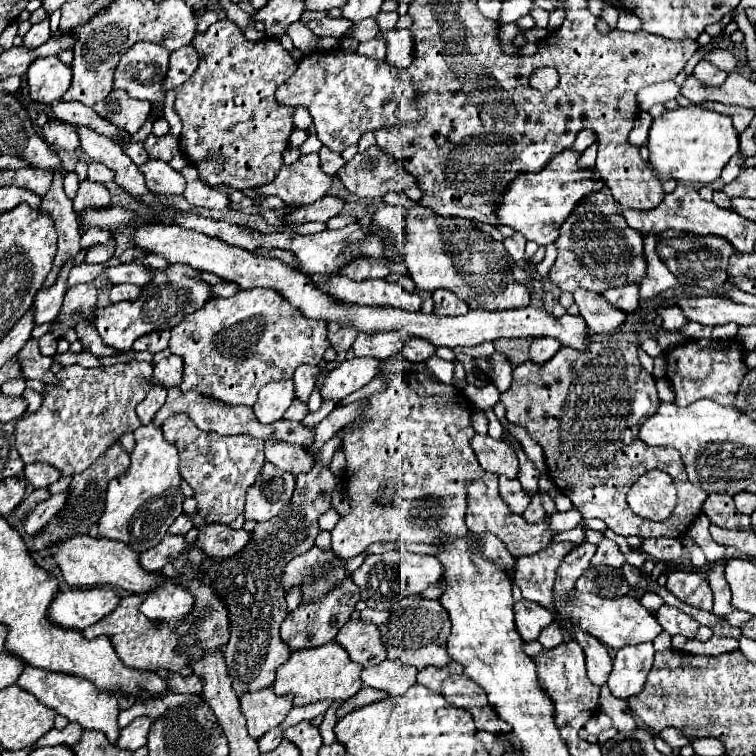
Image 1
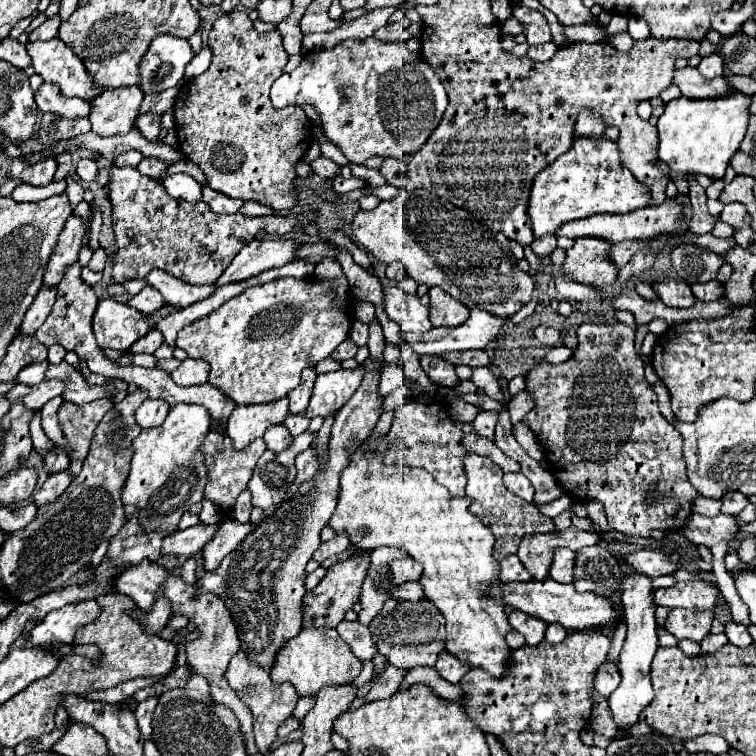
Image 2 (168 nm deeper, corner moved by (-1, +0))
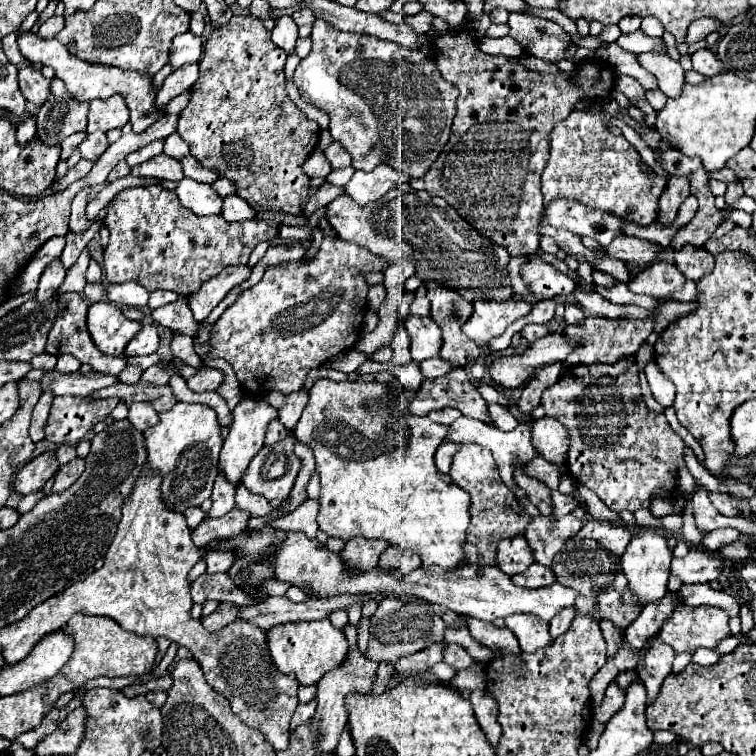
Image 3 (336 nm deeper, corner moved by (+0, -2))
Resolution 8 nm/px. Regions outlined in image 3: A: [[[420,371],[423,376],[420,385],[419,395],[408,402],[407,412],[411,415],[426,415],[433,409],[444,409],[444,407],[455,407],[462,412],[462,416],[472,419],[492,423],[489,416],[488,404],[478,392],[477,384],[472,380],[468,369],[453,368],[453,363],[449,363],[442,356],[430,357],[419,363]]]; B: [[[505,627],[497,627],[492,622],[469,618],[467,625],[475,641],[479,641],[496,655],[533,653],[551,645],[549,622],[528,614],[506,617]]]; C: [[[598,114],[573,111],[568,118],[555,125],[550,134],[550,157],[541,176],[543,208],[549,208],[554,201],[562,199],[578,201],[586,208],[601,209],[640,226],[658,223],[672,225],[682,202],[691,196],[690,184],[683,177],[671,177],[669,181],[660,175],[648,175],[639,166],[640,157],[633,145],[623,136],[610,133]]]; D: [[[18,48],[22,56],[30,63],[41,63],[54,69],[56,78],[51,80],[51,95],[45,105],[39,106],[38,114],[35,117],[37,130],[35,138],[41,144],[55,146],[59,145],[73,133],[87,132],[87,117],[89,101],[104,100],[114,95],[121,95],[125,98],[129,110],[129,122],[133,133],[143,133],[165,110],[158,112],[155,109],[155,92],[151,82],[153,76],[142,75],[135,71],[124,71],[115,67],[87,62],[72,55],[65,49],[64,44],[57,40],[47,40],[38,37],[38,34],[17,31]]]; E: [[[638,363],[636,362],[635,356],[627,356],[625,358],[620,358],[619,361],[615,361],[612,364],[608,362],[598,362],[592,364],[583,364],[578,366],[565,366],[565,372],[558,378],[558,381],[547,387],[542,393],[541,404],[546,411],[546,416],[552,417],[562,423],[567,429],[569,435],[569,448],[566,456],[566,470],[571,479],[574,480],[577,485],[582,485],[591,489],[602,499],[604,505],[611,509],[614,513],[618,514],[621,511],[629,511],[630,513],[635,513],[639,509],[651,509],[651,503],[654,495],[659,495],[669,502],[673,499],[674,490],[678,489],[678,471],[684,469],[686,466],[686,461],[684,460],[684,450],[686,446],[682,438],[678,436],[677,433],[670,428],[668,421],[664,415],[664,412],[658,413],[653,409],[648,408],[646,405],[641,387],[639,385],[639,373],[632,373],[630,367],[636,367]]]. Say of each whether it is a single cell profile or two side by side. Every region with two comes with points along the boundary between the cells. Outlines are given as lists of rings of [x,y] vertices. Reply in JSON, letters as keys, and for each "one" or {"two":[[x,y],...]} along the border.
{"A":{"two":[[453,368],[434,378],[423,378]]},"B":{"two":[[505,625],[517,639],[521,651]]},"C":{"two":[[667,181],[658,197],[655,222]]},"D":{"two":[[56,78],[62,82],[66,90],[76,100],[88,102]]},"E":"one"}

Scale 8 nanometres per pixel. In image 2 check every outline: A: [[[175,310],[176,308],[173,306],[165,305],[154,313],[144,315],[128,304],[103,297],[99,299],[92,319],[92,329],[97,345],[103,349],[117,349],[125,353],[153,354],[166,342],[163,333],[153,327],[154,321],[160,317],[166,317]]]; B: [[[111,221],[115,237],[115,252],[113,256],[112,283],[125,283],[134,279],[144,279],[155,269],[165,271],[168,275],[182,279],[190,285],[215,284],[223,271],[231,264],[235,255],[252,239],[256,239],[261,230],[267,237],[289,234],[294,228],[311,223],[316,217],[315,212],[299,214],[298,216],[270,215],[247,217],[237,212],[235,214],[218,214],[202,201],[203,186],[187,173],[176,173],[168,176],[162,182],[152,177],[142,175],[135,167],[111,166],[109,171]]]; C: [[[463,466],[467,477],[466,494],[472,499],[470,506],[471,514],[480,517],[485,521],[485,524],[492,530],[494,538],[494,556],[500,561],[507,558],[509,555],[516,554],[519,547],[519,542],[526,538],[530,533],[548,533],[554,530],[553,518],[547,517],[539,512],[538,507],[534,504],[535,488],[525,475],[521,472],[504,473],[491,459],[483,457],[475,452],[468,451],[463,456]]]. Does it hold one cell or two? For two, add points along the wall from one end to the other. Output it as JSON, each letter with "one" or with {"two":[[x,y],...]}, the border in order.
{"A":{"two":[[153,328],[141,336],[128,349],[129,351]]},"B":{"two":[[162,182],[163,189],[173,198],[194,203],[199,200],[201,201]]},"C":{"two":[[504,473],[502,479],[506,488],[520,498],[532,502]]}}

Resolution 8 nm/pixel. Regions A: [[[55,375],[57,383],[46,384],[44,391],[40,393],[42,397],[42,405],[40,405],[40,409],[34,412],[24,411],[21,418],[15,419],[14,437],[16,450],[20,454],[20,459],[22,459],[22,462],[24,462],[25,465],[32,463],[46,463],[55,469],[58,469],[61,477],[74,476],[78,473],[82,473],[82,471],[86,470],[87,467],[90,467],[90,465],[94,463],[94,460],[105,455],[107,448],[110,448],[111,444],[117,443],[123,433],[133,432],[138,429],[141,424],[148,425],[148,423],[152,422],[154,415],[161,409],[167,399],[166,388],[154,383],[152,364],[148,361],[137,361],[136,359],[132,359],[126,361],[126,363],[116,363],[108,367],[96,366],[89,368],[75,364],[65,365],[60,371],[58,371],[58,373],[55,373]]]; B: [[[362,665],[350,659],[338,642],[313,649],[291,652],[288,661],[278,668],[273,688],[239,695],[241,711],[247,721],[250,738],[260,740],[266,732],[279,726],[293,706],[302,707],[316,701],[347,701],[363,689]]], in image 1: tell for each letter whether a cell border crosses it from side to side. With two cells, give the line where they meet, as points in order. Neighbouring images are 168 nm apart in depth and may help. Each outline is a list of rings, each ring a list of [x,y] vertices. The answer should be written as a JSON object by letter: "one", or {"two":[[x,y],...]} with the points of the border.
{"A":{"two":[[154,383],[135,406],[135,412],[141,423]]},"B":{"two":[[273,688],[281,695],[289,693],[292,696],[293,705]]}}

